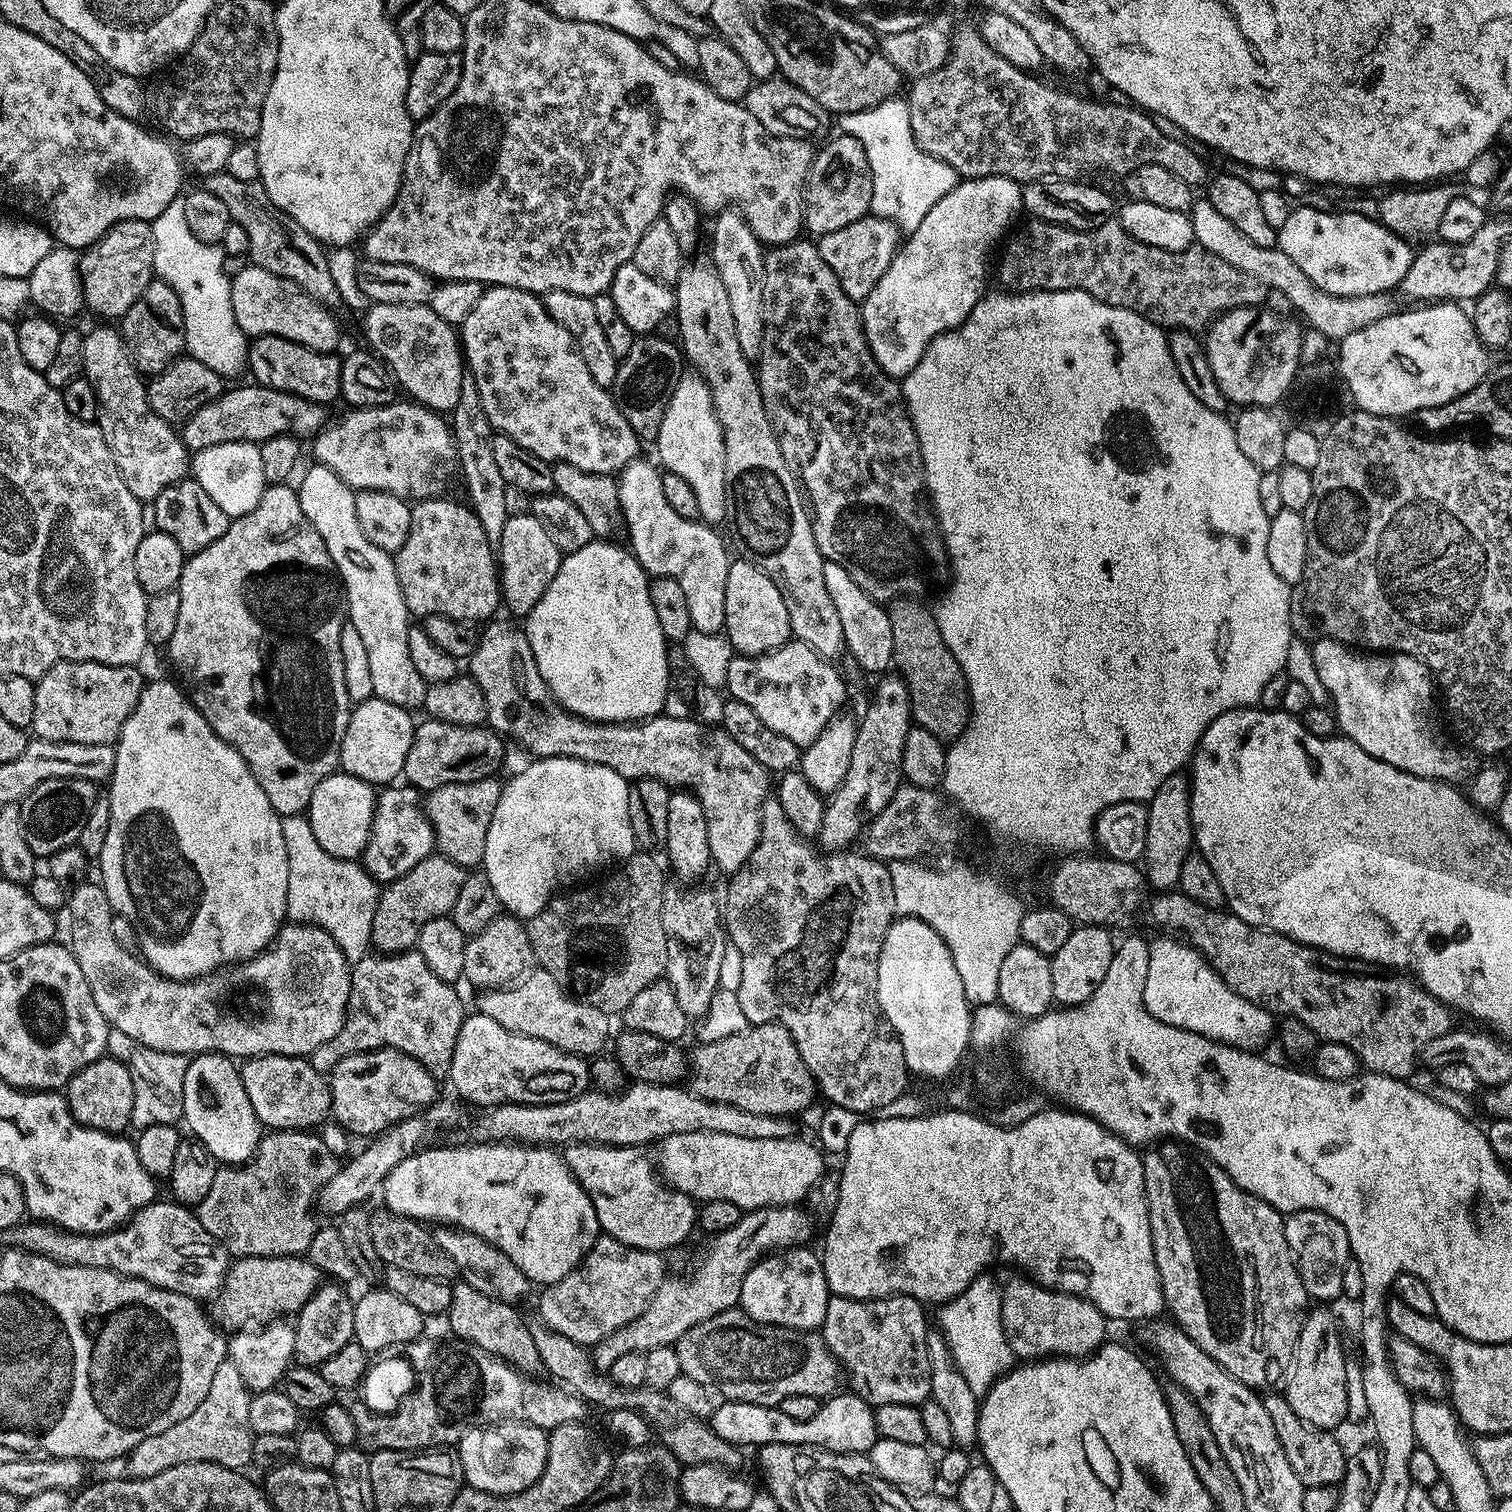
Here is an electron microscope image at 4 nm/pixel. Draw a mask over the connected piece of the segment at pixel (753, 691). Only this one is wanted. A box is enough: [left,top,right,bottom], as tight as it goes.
[726,639,844,750]

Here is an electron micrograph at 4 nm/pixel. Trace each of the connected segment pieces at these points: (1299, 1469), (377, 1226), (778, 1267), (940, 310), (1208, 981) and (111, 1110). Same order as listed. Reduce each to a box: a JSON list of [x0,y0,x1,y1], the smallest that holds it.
[[1263,1394,1348,1488],[370,1206,460,1281],[739,1246,830,1332],[870,176,1022,378],[1142,938,1273,1050],[66,1054,134,1134]]

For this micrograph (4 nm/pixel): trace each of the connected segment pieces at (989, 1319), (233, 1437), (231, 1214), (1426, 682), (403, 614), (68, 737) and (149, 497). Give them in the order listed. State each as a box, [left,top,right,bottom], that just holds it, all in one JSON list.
[[939,1276,1014,1398],[126,1358,252,1477],[195,1130,330,1257],[1312,638,1478,782],[297,464,428,710],[31,660,146,744],[94,375,190,502]]

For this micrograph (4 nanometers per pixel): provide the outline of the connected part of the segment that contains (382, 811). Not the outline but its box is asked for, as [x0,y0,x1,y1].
[362,786,434,882]

